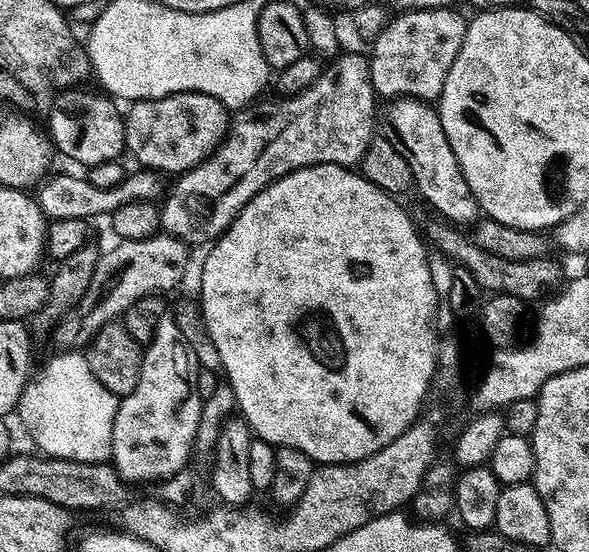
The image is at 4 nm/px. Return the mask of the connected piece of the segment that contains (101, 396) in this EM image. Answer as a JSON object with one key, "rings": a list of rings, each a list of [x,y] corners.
{"rings":[[[61,351],[65,352],[51,357],[45,369],[26,384],[16,415],[21,415],[26,430],[44,455],[104,464],[113,454],[111,434],[119,398],[91,374],[84,351]]]}

